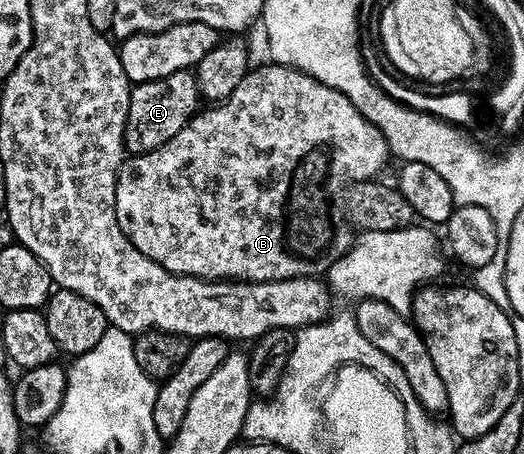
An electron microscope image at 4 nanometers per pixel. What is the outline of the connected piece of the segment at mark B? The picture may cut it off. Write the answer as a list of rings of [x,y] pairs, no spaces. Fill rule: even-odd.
[[[266,64],[267,66],[259,66],[248,69],[247,74],[241,80],[241,84],[237,84],[237,88],[233,88],[231,95],[224,102],[212,105],[211,110],[206,108],[200,109],[191,121],[185,124],[185,128],[181,128],[181,132],[177,132],[177,136],[173,136],[173,140],[169,140],[161,148],[153,148],[153,152],[145,152],[144,154],[132,154],[124,157],[119,175],[117,176],[117,188],[115,189],[115,211],[117,212],[117,224],[121,224],[121,232],[125,232],[125,236],[136,246],[145,256],[149,256],[149,260],[153,260],[157,264],[161,264],[161,268],[165,268],[174,274],[184,274],[185,276],[193,276],[194,278],[210,278],[212,280],[234,280],[236,282],[272,282],[273,280],[289,280],[290,278],[314,278],[323,276],[334,266],[335,261],[341,256],[345,256],[351,251],[353,245],[353,230],[347,221],[347,211],[345,209],[345,195],[354,182],[369,182],[376,177],[375,174],[389,159],[389,151],[387,142],[381,136],[381,132],[373,124],[369,124],[369,120],[365,120],[365,116],[361,116],[361,112],[357,112],[357,108],[353,108],[353,104],[341,92],[337,92],[333,88],[329,88],[325,84],[321,84],[313,76],[309,76],[300,70],[294,70],[292,66],[280,66],[278,64]]]

